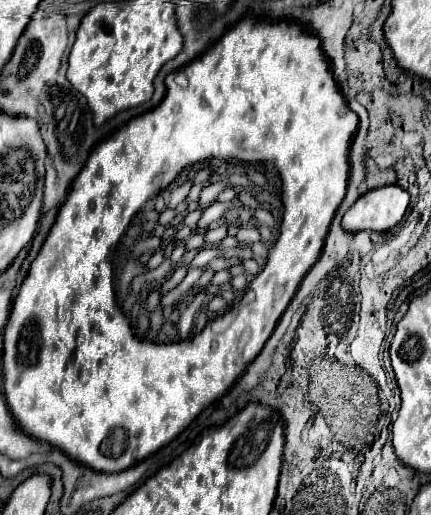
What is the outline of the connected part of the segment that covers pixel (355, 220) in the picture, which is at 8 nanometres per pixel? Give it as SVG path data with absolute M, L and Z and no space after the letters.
M385 185L383 189L367 191L343 215L343 229L349 233L377 231L385 233L399 225L409 205L409 193L399 185Z

